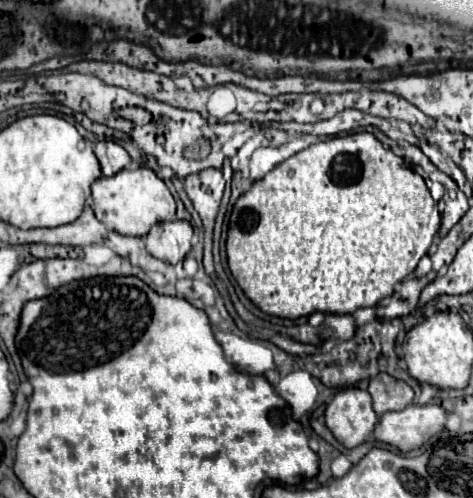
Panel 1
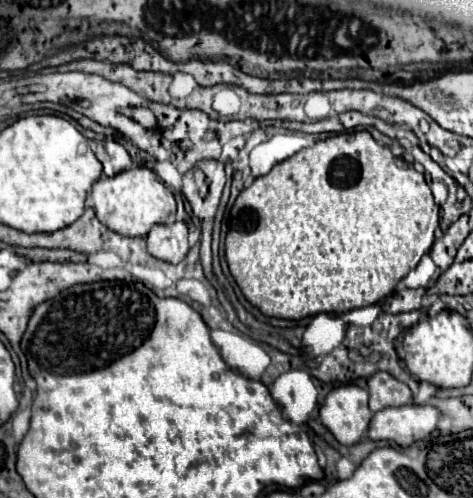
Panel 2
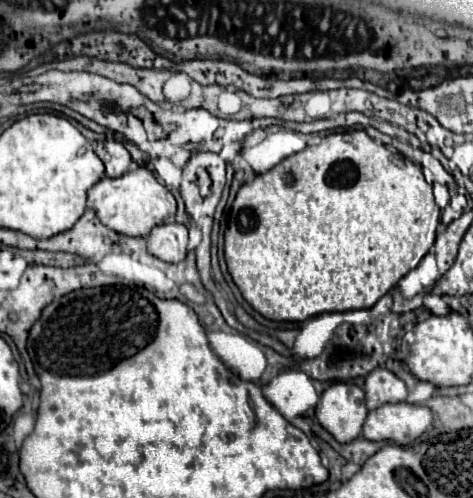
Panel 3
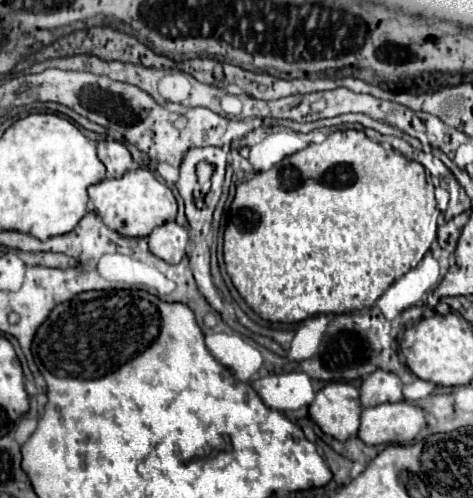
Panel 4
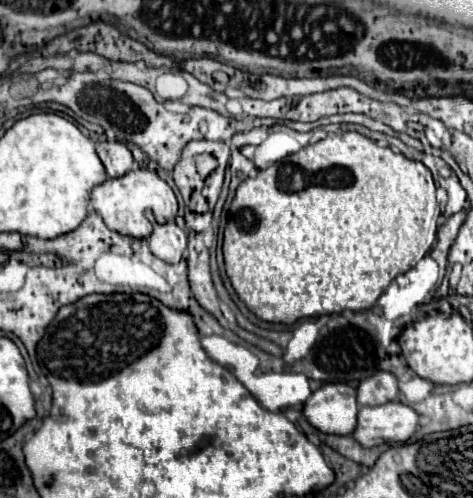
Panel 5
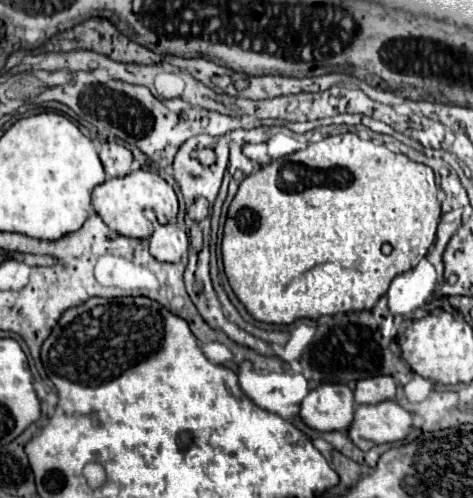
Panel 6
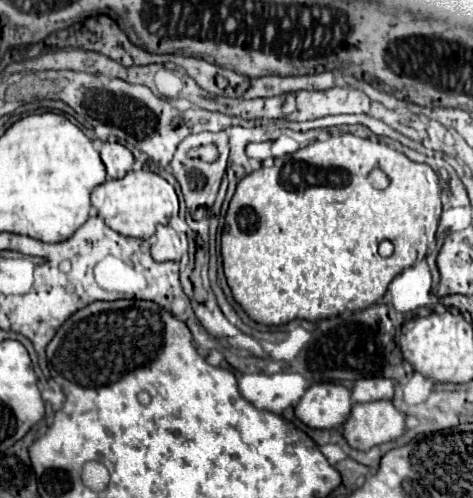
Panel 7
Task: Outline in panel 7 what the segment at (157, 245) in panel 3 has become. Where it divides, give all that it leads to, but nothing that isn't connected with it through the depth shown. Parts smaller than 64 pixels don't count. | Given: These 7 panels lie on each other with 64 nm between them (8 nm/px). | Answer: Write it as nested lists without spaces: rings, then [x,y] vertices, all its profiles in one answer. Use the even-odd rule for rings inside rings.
[[[178,216],[170,220],[170,224],[158,224],[156,227],[156,236],[152,244],[152,258],[156,262],[180,262],[180,258],[188,253],[189,244],[187,239],[188,225]]]

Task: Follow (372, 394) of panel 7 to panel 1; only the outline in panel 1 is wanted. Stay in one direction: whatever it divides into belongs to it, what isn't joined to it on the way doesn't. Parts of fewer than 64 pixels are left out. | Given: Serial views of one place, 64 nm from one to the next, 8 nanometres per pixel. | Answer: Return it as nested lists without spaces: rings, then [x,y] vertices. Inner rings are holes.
[[[380,372],[370,380],[368,392],[372,396],[372,408],[378,416],[390,410],[402,410],[412,404],[414,398],[414,390],[406,382],[396,380],[386,372]]]

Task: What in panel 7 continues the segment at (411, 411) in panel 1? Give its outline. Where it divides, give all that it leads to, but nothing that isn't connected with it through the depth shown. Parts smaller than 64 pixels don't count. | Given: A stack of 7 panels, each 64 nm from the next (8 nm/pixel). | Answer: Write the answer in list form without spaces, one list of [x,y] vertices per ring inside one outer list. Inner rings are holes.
[[[390,400],[354,404],[342,424],[342,436],[356,450],[396,440],[404,432],[404,414]]]

